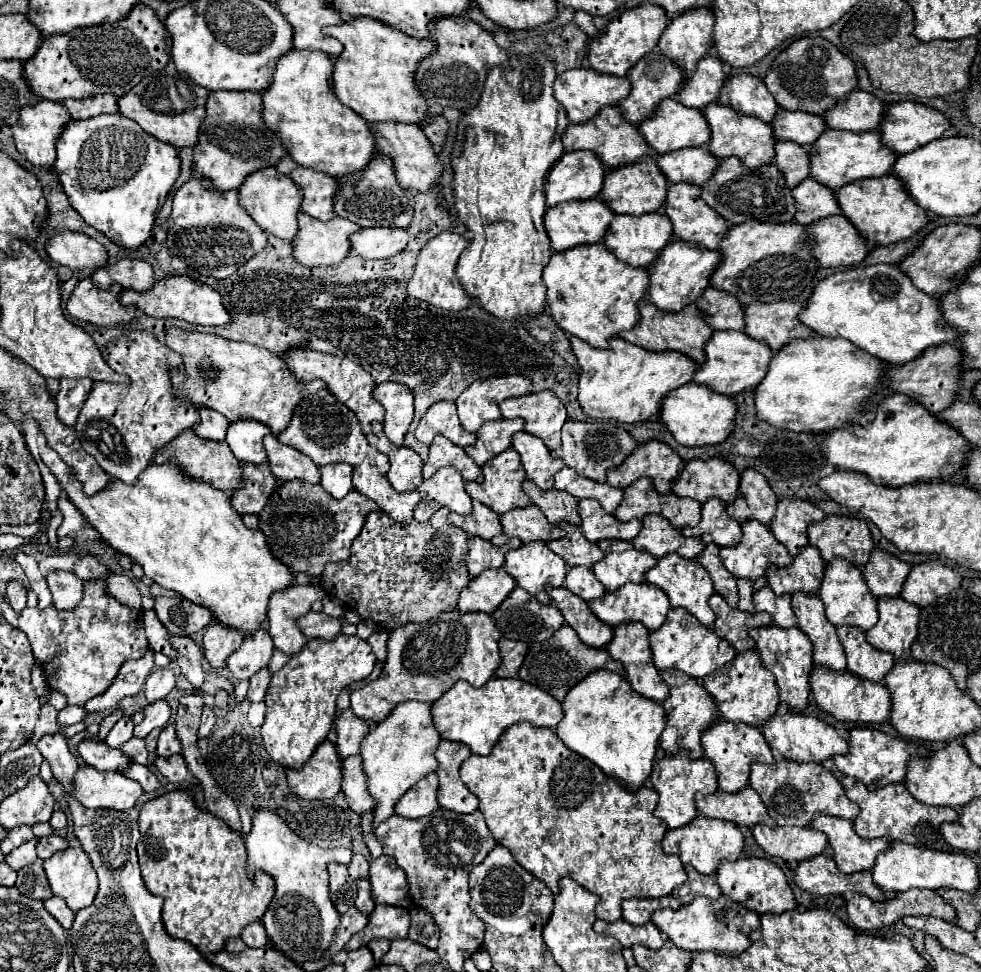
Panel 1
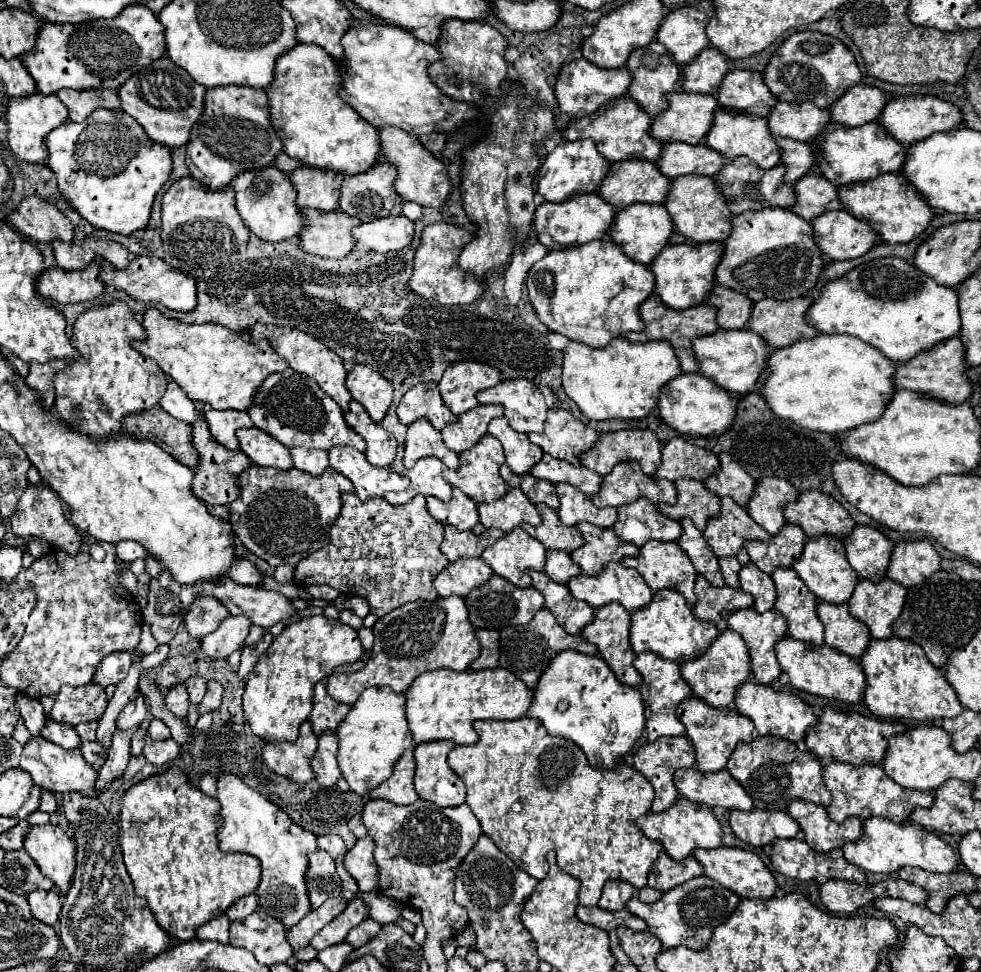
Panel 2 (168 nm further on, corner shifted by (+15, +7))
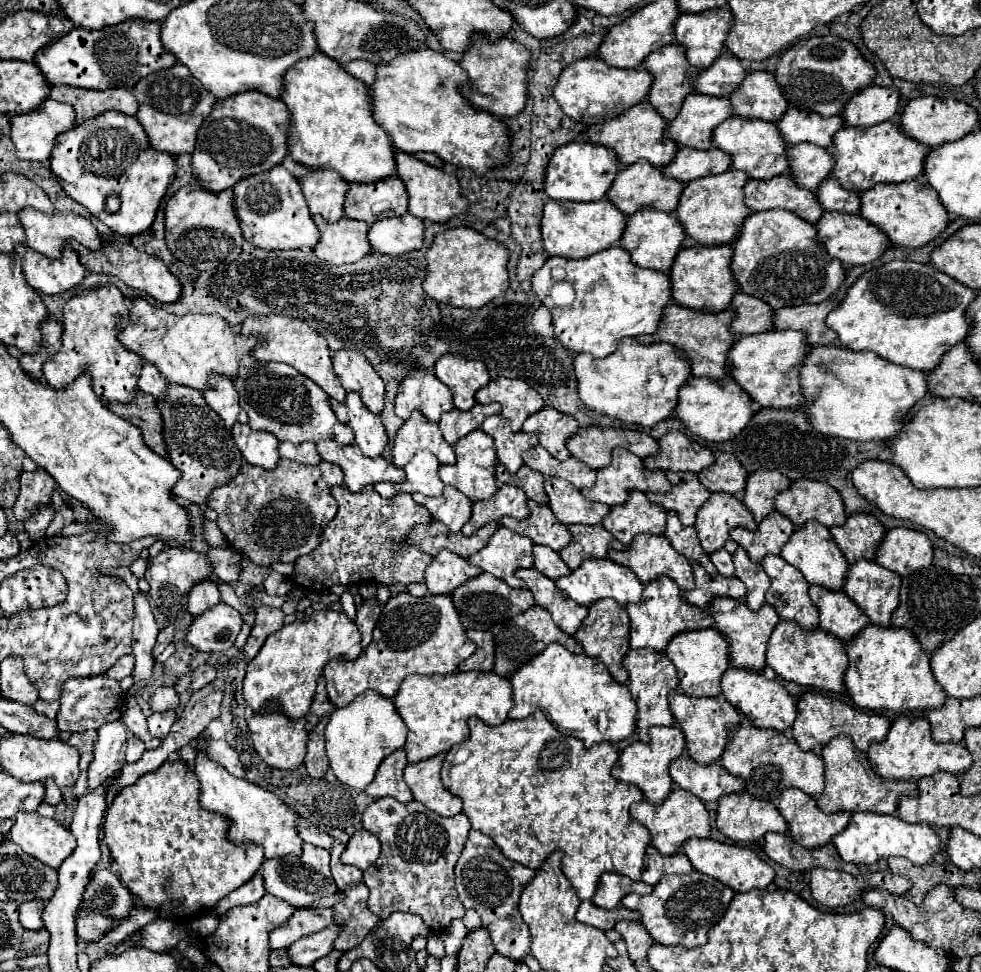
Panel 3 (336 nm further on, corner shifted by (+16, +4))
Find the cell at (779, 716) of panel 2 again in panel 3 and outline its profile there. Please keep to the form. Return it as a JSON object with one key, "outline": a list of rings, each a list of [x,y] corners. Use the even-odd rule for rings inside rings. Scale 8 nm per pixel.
{"outline":[[[730,666],[728,672],[724,672],[724,680],[720,680],[720,688],[724,698],[758,728],[774,728],[778,732],[784,732],[796,720],[796,702],[778,680],[768,680],[758,672],[738,670]]]}

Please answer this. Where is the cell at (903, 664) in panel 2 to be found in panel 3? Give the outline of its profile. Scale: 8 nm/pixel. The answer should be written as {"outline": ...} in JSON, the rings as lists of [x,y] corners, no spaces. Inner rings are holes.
{"outline":[[[868,624],[858,632],[858,636],[846,642],[846,656],[848,656],[848,670],[844,672],[846,692],[850,694],[852,702],[862,710],[892,710],[896,714],[906,714],[916,710],[926,712],[942,706],[946,700],[944,690],[930,672],[930,656],[920,648],[916,636],[912,636],[912,632],[904,628],[892,628],[892,626],[880,628],[876,624]]]}

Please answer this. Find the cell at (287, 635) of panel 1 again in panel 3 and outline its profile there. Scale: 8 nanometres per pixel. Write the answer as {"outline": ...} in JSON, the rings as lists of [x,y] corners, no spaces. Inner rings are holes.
{"outline":[[[212,546],[208,552],[208,560],[212,560],[212,570],[216,572],[216,578],[222,582],[236,582],[240,576],[240,560],[242,556],[238,552],[232,552],[230,546]]]}

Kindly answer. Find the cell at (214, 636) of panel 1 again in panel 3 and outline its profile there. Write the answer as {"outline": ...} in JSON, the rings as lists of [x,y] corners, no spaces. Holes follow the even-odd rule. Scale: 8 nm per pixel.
{"outline":[[[202,580],[200,584],[196,584],[196,588],[192,588],[192,592],[188,592],[188,610],[192,616],[202,614],[204,610],[212,608],[218,602],[220,592],[214,580]]]}

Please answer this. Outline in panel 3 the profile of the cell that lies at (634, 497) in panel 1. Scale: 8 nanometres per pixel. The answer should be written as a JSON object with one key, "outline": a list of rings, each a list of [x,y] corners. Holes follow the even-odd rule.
{"outline":[[[614,448],[612,450],[612,462],[606,468],[598,470],[598,480],[592,488],[582,488],[580,492],[594,500],[594,502],[602,502],[608,506],[616,506],[616,504],[624,504],[628,500],[628,492],[630,490],[640,490],[640,492],[668,492],[670,484],[664,476],[664,472],[660,470],[648,470],[642,462],[642,458],[638,458],[636,454],[628,452],[626,448]]]}

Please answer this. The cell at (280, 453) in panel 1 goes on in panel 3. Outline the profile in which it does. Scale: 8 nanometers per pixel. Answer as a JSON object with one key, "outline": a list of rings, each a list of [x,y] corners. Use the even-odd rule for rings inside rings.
{"outline":[[[234,424],[232,436],[246,462],[268,468],[268,470],[276,468],[280,460],[276,436],[268,432],[256,432],[248,424]]]}

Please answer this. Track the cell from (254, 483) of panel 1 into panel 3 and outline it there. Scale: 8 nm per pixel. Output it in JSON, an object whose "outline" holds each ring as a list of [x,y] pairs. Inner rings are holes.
{"outline":[[[168,384],[164,400],[158,400],[164,428],[164,444],[168,448],[168,460],[182,472],[180,482],[172,488],[172,494],[184,502],[204,504],[208,494],[232,480],[242,466],[242,454],[236,448],[232,434],[220,424],[220,416],[208,408],[202,392],[184,384]]]}

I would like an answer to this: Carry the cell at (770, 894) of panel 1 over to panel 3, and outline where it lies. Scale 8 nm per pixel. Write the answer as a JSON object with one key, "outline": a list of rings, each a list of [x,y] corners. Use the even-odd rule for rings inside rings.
{"outline":[[[692,838],[692,840],[686,840],[682,844],[682,852],[688,856],[688,860],[692,862],[692,866],[698,872],[708,874],[712,878],[718,878],[722,884],[730,886],[734,892],[748,892],[748,890],[754,890],[754,888],[764,890],[774,880],[772,866],[768,862],[760,860],[756,856],[756,852],[752,852],[750,848],[716,842],[712,838]]]}

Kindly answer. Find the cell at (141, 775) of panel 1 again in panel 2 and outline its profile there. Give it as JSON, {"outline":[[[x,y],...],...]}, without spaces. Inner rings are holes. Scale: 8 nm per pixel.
{"outline":[[[83,741],[81,743],[81,755],[85,757],[85,761],[99,769],[103,763],[105,763],[105,757],[107,757],[107,749],[101,745],[101,743],[89,743],[89,741]]]}

